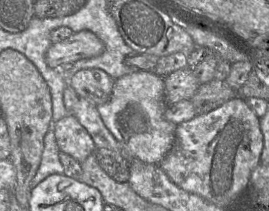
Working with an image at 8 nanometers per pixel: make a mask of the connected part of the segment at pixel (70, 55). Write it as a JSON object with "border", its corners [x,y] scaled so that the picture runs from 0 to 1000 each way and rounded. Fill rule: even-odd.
{"border":[[[301,142],[216,204],[193,204],[167,256],[167,289],[182,318],[227,332],[230,303],[357,270],[383,242],[383,199],[346,152]]]}

